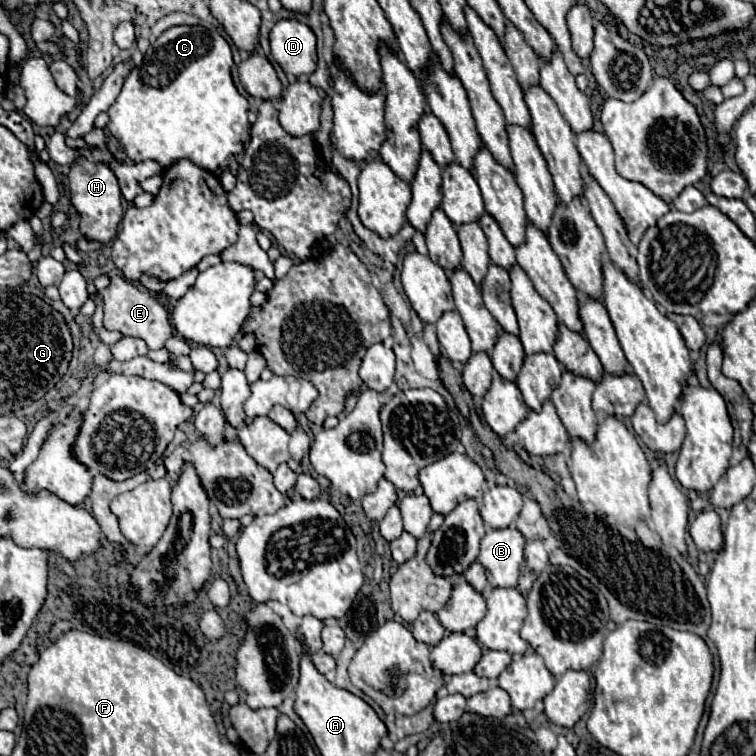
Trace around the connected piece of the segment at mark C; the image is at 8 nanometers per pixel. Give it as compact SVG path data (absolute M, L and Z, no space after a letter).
M173 26L169 30L165 30L145 52L143 56L143 64L141 68L137 66L135 70L131 70L131 74L127 76L125 84L123 84L123 90L121 94L117 96L117 100L113 102L113 106L107 110L109 114L109 130L115 138L119 138L119 142L123 144L127 156L133 160L133 162L143 162L143 160L155 160L159 162L163 168L171 166L173 162L177 162L179 158L187 158L191 160L193 164L213 172L219 164L223 164L229 156L235 156L243 150L243 138L249 138L251 124L248 120L249 102L245 96L241 96L233 84L233 78L231 78L231 64L233 64L233 58L231 58L231 48L227 44L227 40L223 36L219 36L215 30L207 30L203 26Z

